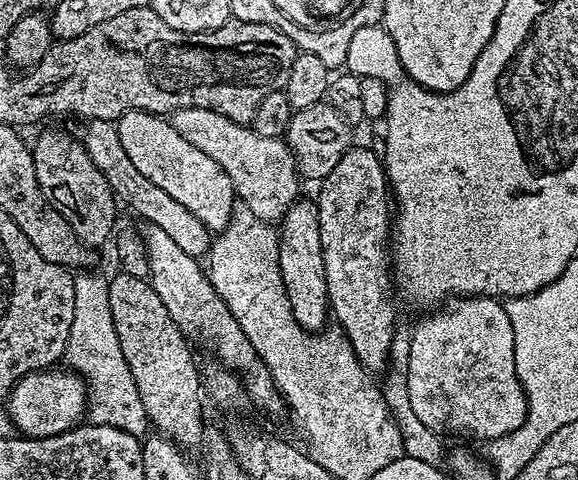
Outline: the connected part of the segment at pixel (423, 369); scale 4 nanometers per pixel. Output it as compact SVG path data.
M485 295L452 297L446 300L438 309L424 315L427 316L416 325L415 332L411 335L411 344L407 347L407 363L405 362L409 405L413 405L413 413L417 413L417 418L421 420L421 425L425 425L430 431L434 431L440 437L446 436L445 434L460 435L463 439L484 439L484 441L499 439L502 435L513 433L513 429L520 427L527 416L527 394L523 391L523 386L517 375L513 321L509 321L509 313L506 306L500 300Z

